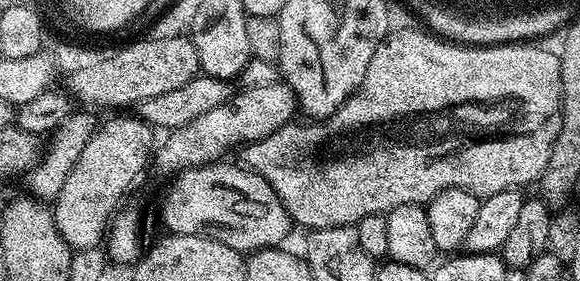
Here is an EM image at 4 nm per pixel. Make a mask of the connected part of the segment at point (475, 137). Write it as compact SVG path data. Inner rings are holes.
M397 29L387 33L380 47L376 47L376 55L372 55L372 60L368 62L368 71L364 71L360 87L331 117L325 118L321 123L306 123L310 125L285 125L263 141L255 141L245 146L245 164L274 188L276 195L290 212L290 220L295 226L303 225L306 231L345 225L354 227L360 219L368 215L385 215L401 205L425 206L445 189L463 189L479 199L491 197L496 195L496 191L526 187L529 181L537 182L544 167L548 167L548 155L562 126L562 84L558 53L555 50L541 49L542 45L538 43L467 47L441 40L422 29L422 33L418 29Z

